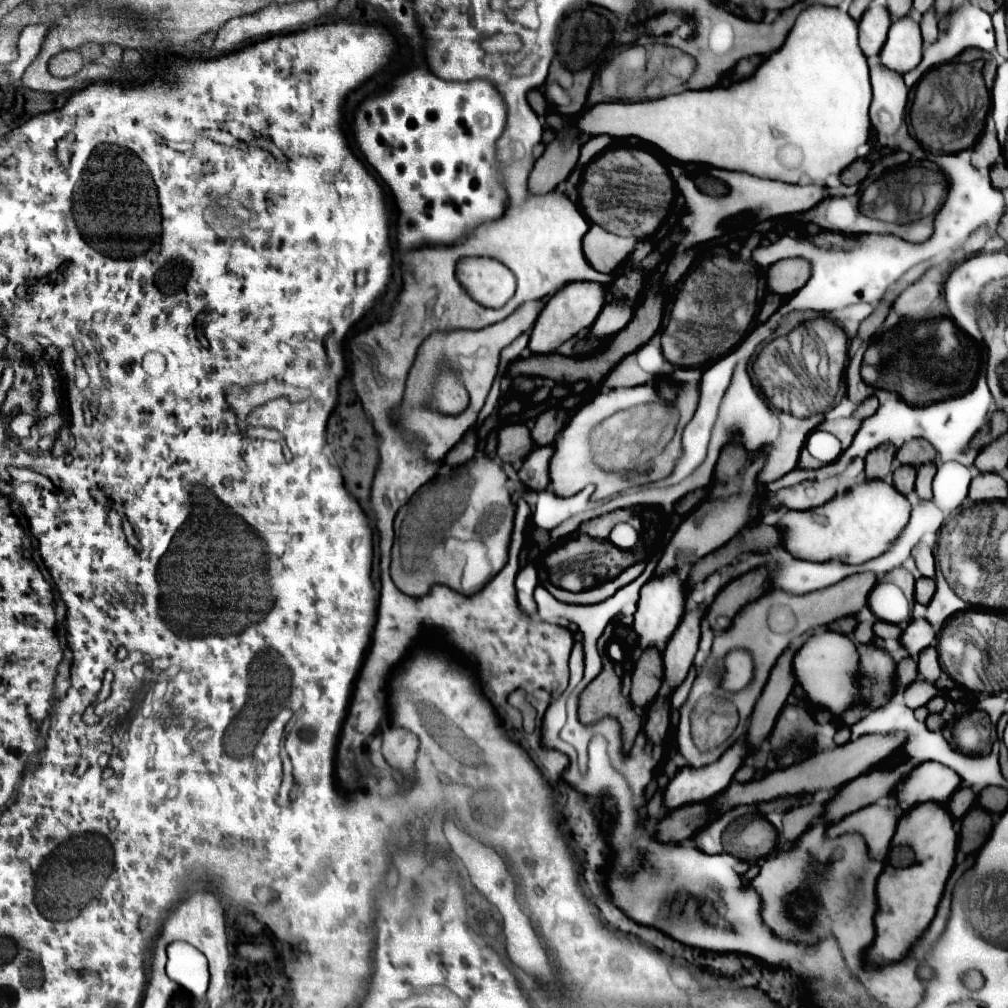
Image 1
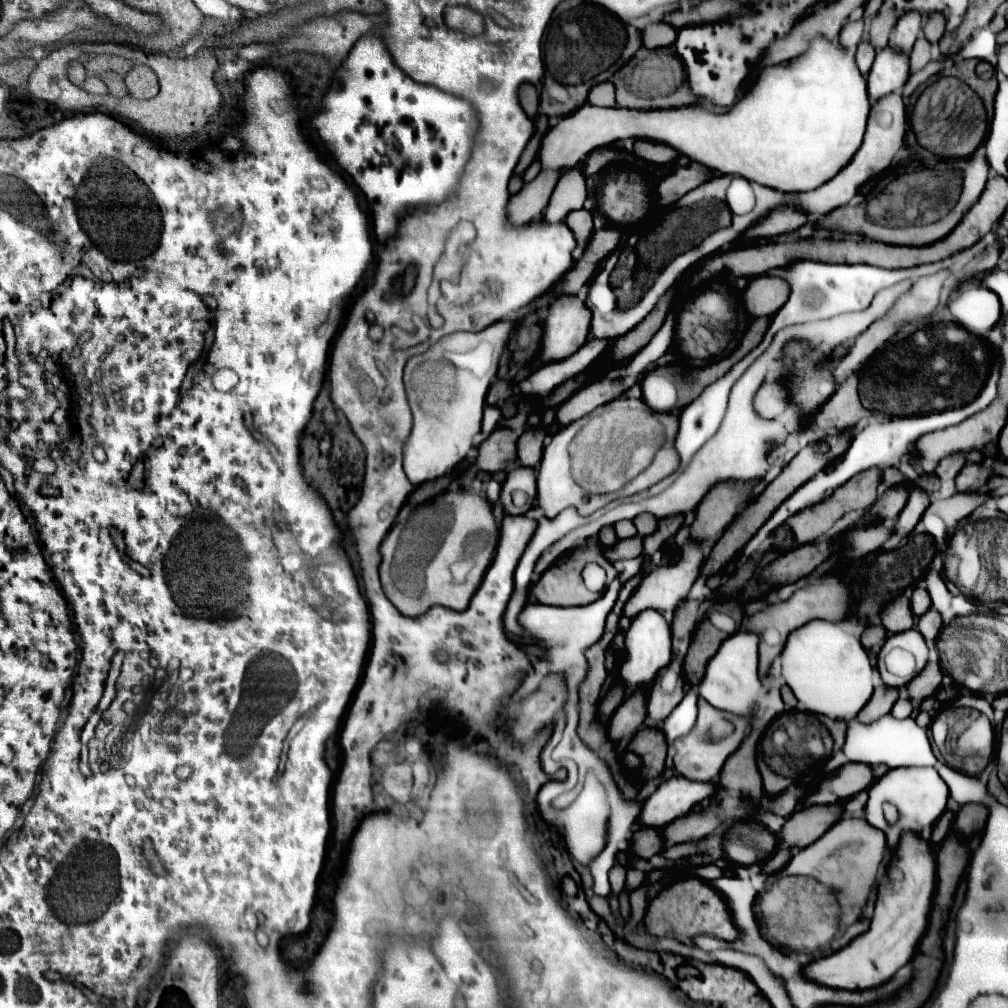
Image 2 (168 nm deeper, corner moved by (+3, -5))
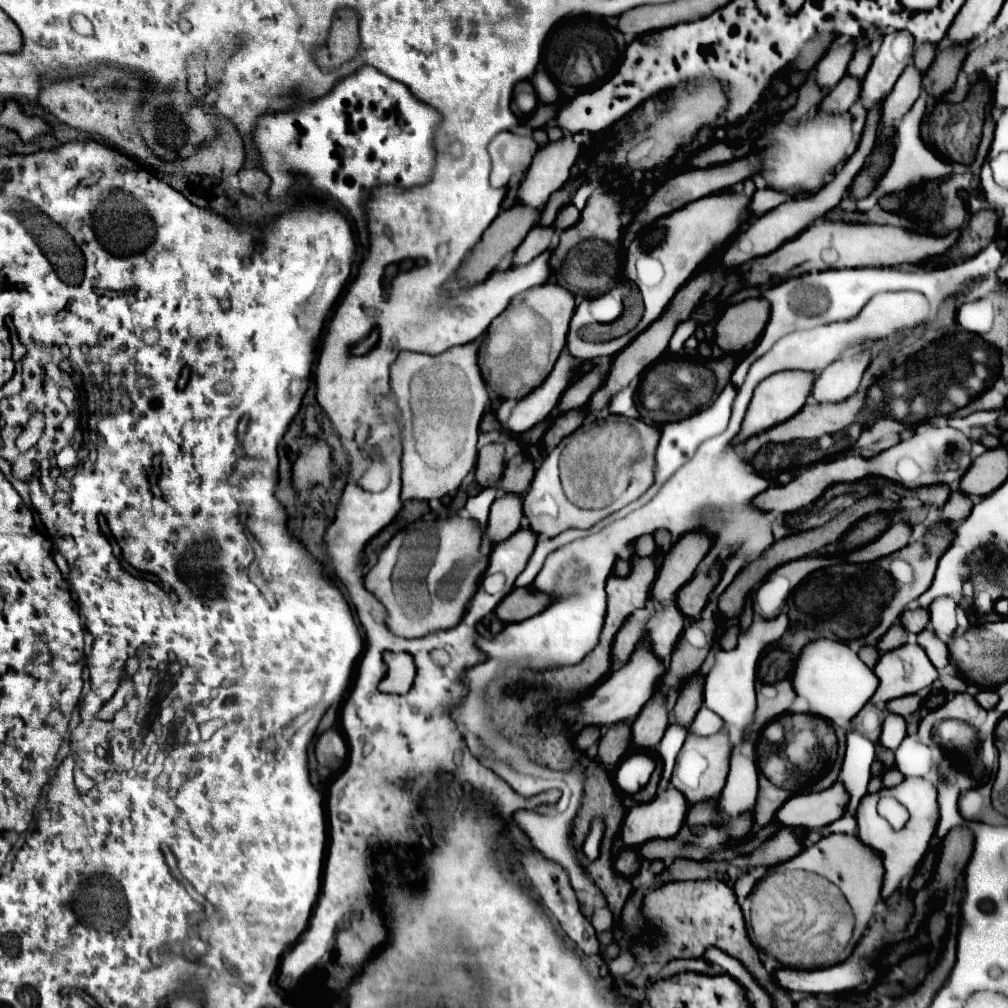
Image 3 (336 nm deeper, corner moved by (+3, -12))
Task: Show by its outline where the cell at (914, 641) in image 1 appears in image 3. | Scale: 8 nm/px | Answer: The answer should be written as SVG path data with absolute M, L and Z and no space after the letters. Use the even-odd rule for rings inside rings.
M904 644L900 650L882 654L874 666L874 674L880 680L880 686L872 696L872 702L878 708L886 708L894 698L916 694L936 680L936 668L918 644ZM906 666L910 666L910 672L906 672Z

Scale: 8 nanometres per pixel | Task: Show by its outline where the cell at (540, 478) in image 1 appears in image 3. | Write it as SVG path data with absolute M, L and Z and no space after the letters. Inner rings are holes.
M500 494L492 508L490 508L490 520L486 534L490 536L490 542L502 542L516 530L520 530L520 520L522 520L522 496L516 498L516 494Z

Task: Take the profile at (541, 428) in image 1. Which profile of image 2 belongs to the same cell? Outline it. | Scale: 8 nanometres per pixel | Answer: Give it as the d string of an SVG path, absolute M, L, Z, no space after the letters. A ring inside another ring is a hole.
M524 431L518 439L518 461L522 467L538 467L544 449L544 431Z

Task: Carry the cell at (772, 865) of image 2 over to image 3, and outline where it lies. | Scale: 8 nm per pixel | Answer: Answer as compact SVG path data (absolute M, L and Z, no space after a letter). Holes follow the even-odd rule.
M743 873L735 882L733 890L737 896L738 902L744 900L750 892L753 890L757 879L755 879L751 873Z

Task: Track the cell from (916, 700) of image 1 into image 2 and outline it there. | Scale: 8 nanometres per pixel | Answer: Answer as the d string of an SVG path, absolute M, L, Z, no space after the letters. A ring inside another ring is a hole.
M900 697L900 699L894 703L894 707L892 707L890 713L892 713L892 717L896 717L896 719L906 719L906 717L910 717L910 713L912 713L910 699Z

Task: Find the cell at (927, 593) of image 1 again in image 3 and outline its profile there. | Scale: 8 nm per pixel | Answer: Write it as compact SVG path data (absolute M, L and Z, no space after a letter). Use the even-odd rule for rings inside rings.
M916 608L916 610L906 610L902 616L900 616L900 624L908 630L908 632L922 632L930 622L930 614L926 608Z

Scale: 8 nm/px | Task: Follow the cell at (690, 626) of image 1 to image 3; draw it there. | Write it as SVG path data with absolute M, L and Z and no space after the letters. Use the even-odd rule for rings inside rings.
M654 696L640 712L640 716L632 724L632 740L640 748L656 748L662 740L668 724L670 724L670 712L668 712L668 698L666 696Z

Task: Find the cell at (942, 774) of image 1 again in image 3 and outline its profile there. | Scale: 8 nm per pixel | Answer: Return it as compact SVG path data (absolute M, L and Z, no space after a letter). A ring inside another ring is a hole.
M908 776L898 786L882 788L874 794L866 794L858 806L856 820L858 820L858 838L882 854L882 862L884 862L882 898L888 902L892 898L892 894L902 886L904 878L916 868L916 864L922 860L922 856L926 854L926 850L930 846L930 840L932 840L932 836L936 832L936 824L938 824L938 790L932 782L928 782L924 778ZM882 796L896 798L910 812L910 820L906 822L906 826L900 832L894 832L890 828L890 824L884 818L880 818L876 812L878 798L882 798Z

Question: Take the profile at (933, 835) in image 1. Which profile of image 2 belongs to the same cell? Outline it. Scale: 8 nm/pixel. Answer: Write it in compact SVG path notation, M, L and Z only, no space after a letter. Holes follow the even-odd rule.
M906 833L890 865L896 867L900 873L888 873L882 881L882 887L878 887L878 905L874 907L870 929L830 957L808 963L802 969L802 975L806 979L832 989L864 991L882 985L910 961L914 947L920 941L928 923L928 911L936 887L936 863L932 859L930 845L920 837Z

